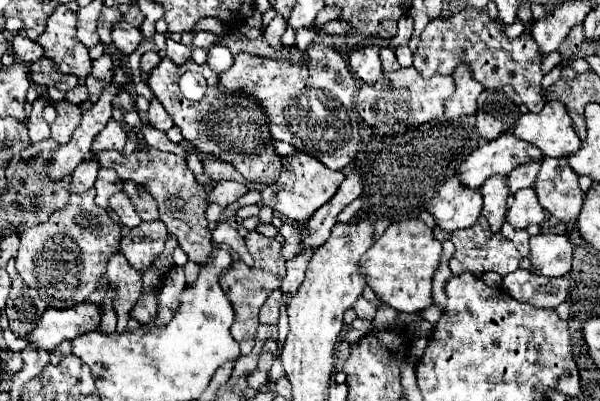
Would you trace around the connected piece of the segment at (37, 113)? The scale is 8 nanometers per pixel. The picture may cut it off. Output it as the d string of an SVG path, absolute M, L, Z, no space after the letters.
M42 95L32 103L32 113L28 117L28 135L30 135L32 143L50 137L50 125L44 121L44 115L42 115L46 101L48 101L48 97Z

